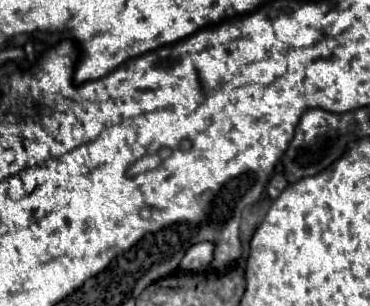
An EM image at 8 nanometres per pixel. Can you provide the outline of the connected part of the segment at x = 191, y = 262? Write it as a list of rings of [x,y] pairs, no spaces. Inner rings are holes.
[[[199,242],[187,250],[179,268],[181,270],[205,270],[211,264],[213,254],[215,254],[213,242]]]

